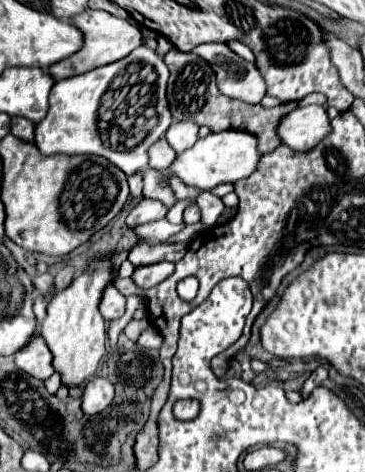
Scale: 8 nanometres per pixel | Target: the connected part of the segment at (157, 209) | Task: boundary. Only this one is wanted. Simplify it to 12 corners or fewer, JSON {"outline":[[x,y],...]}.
{"outline":[[141,199],[127,215],[133,229],[139,223],[163,219],[169,209],[157,199]]}

